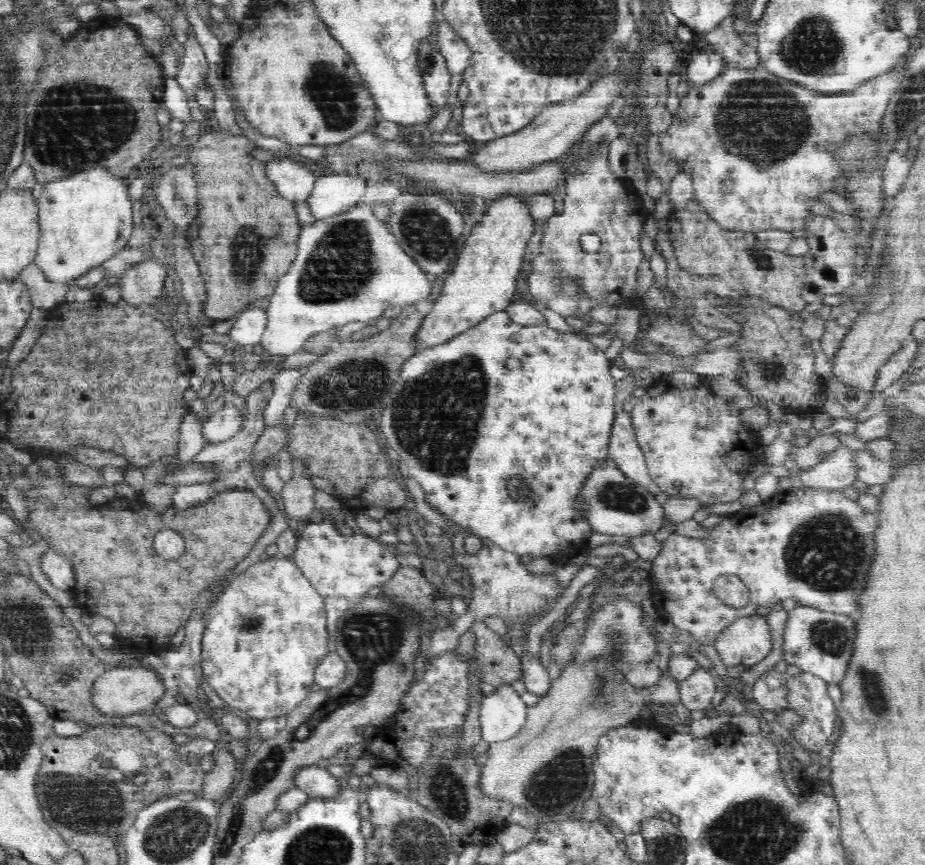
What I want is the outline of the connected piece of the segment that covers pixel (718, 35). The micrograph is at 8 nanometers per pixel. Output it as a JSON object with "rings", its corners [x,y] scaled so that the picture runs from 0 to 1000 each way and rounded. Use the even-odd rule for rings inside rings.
{"rings":[[[791,9],[791,16],[787,16],[787,21],[781,25],[781,28],[777,28],[774,32],[772,32],[771,36],[768,37],[762,37],[755,39],[755,42],[758,42],[758,44],[761,44],[765,51],[772,55],[773,60],[778,61],[779,66],[782,67],[782,72],[785,74],[787,77],[794,77],[794,79],[803,79],[803,80],[812,80],[815,79],[816,76],[819,76],[819,73],[823,72],[821,62],[818,61],[818,54],[816,51],[806,51],[804,47],[801,45],[801,40],[798,39],[792,31],[794,27],[794,17],[792,17],[792,10]]]}

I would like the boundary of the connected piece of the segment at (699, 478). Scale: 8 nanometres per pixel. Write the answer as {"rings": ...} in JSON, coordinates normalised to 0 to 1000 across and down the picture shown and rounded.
{"rings":[[[726,430],[720,437],[724,446],[718,451],[709,451],[706,445],[698,450],[699,454],[690,460],[682,476],[689,512],[697,527],[703,553],[722,576],[750,576],[761,584],[798,578],[802,571],[802,546],[819,536],[826,520],[817,513],[817,499],[802,492],[800,481],[789,481],[787,462],[770,455],[757,437],[751,430]]]}

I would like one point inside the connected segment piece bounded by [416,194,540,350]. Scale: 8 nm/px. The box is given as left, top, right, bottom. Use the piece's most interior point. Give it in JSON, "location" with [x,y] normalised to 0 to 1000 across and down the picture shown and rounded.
{"location":[522,325]}

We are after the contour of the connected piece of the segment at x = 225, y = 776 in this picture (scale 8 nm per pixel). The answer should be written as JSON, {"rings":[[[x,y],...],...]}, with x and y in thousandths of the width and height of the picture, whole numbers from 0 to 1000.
{"rings":[[[235,862],[229,874],[232,886],[227,892],[221,894],[215,920],[237,928],[240,920],[244,920],[244,916],[249,916],[255,904],[255,880],[244,865],[238,862]]]}

